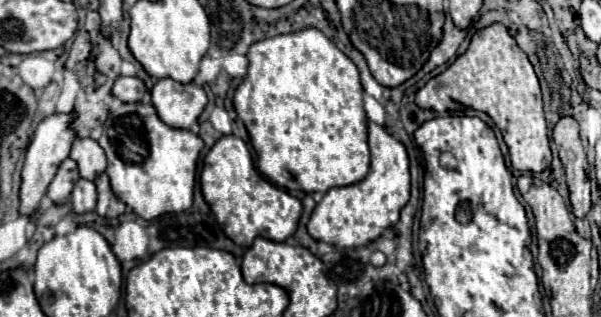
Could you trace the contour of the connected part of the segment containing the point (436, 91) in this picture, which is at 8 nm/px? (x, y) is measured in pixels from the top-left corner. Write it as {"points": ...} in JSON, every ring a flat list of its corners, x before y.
{"points":[[493,23,473,33,471,43,443,73,429,79,417,93,415,103,421,109,453,111,475,109,491,115,509,147,511,165,519,171,539,173,551,165,547,125,543,117,541,87,531,61,519,49,507,27]]}

